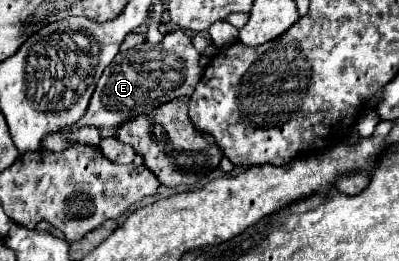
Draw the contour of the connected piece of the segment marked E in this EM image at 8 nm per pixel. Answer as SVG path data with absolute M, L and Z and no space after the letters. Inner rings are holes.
M183 31L167 33L157 45L145 41L125 53L119 53L113 59L113 65L109 65L109 69L105 69L105 73L101 75L101 81L97 81L97 89L93 91L87 113L83 113L77 125L61 133L71 133L85 125L117 129L125 121L151 113L171 99L191 95L197 81L201 79L201 73L203 69L199 67L199 51L193 49L191 39Z

